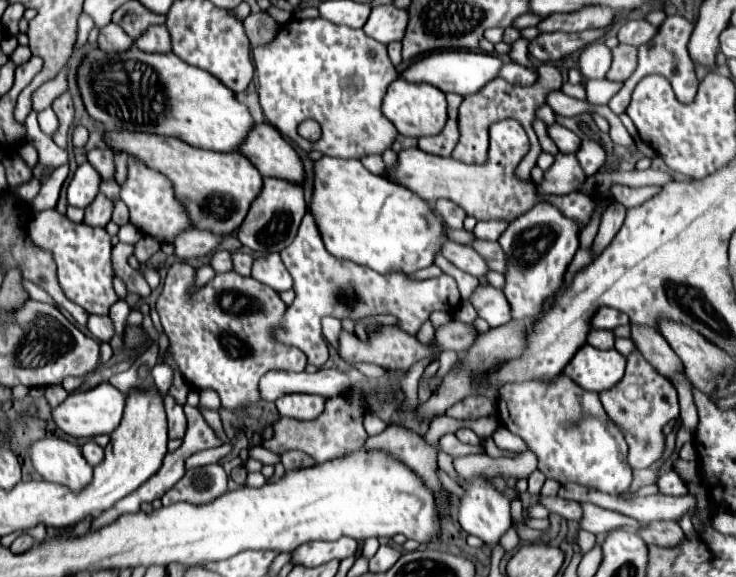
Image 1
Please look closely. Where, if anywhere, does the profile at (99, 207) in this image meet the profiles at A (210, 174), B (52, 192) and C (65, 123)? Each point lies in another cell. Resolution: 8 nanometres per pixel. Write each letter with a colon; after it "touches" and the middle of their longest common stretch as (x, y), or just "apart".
A: apart
B: apart
C: apart

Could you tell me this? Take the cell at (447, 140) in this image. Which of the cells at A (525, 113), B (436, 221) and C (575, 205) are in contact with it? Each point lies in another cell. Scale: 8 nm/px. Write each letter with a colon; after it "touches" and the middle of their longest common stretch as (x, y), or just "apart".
A: touches (459, 136)
B: apart
C: touches (432, 153)

